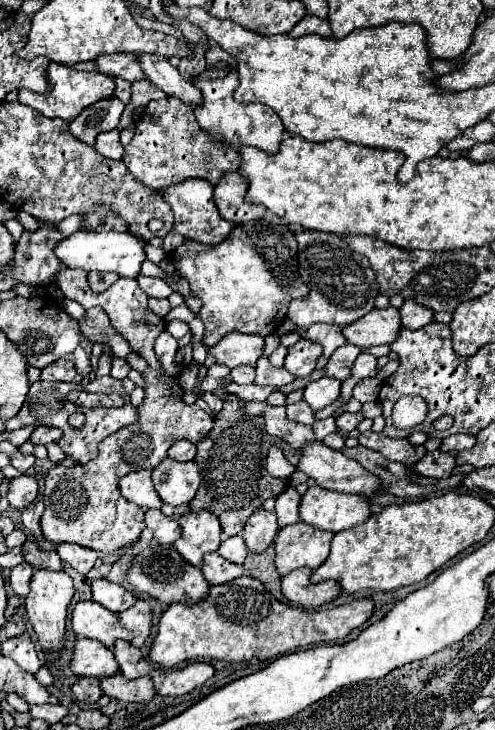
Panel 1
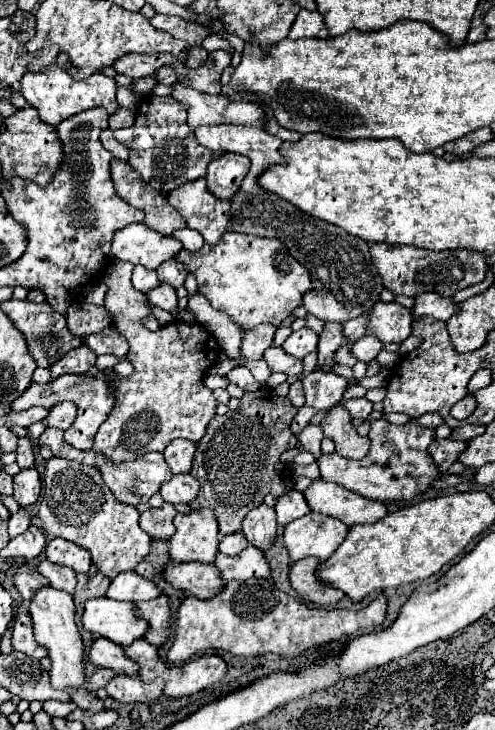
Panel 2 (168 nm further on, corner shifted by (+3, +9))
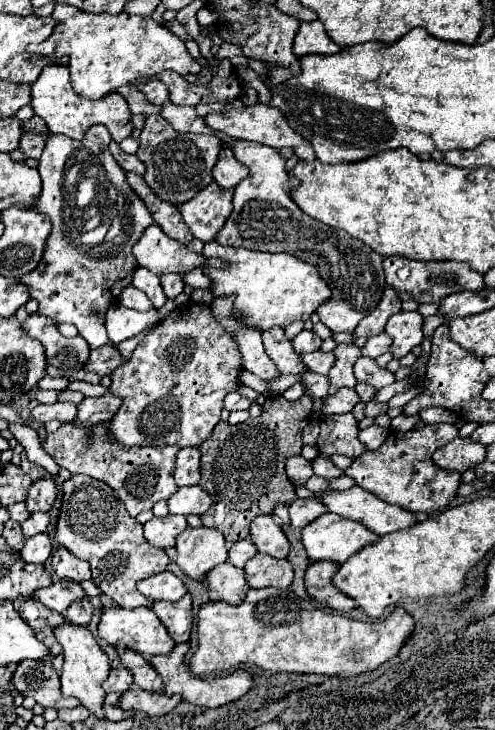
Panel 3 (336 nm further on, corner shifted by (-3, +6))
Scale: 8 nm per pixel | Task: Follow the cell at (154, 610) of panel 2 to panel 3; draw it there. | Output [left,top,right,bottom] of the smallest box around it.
[154,593,192,643]

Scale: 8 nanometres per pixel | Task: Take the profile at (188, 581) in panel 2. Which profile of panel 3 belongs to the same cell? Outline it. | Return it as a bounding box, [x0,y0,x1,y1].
[206,563,250,605]

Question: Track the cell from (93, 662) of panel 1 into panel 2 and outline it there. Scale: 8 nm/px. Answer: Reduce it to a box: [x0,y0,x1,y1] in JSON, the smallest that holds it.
[88,638,138,674]

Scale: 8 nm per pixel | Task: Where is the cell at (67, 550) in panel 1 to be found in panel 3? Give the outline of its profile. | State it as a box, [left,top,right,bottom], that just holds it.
[52,549,90,583]

